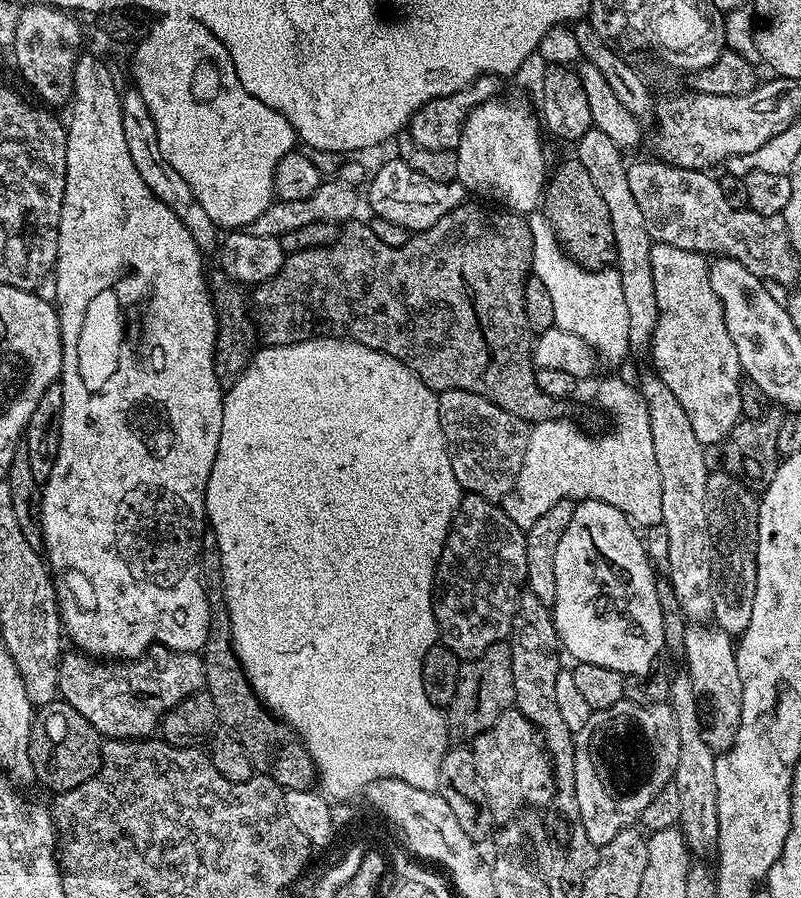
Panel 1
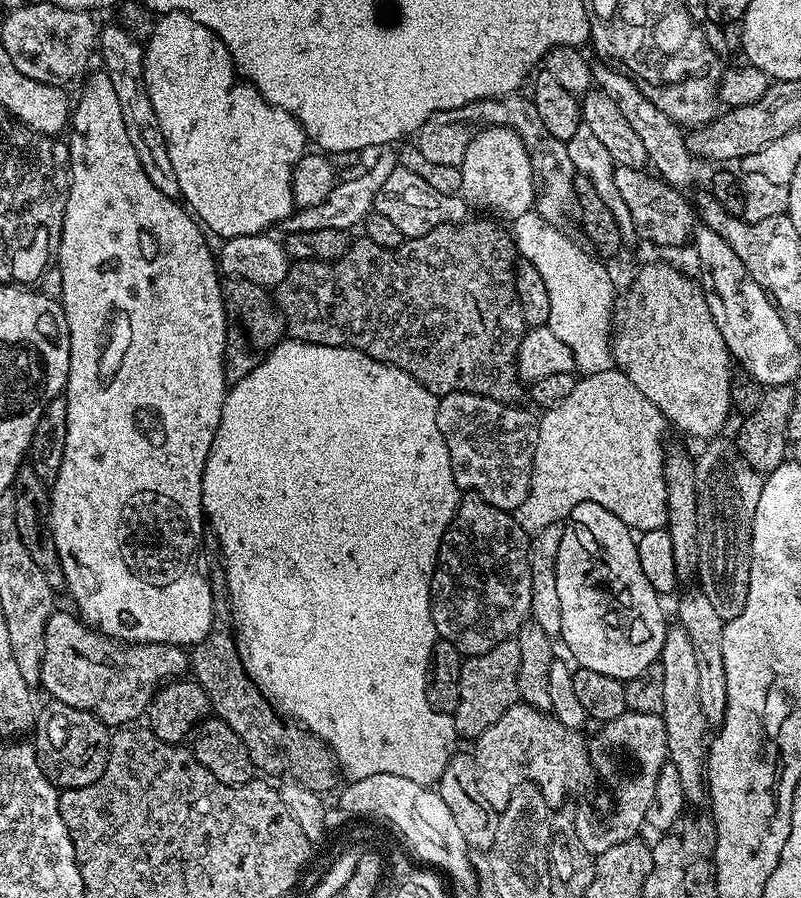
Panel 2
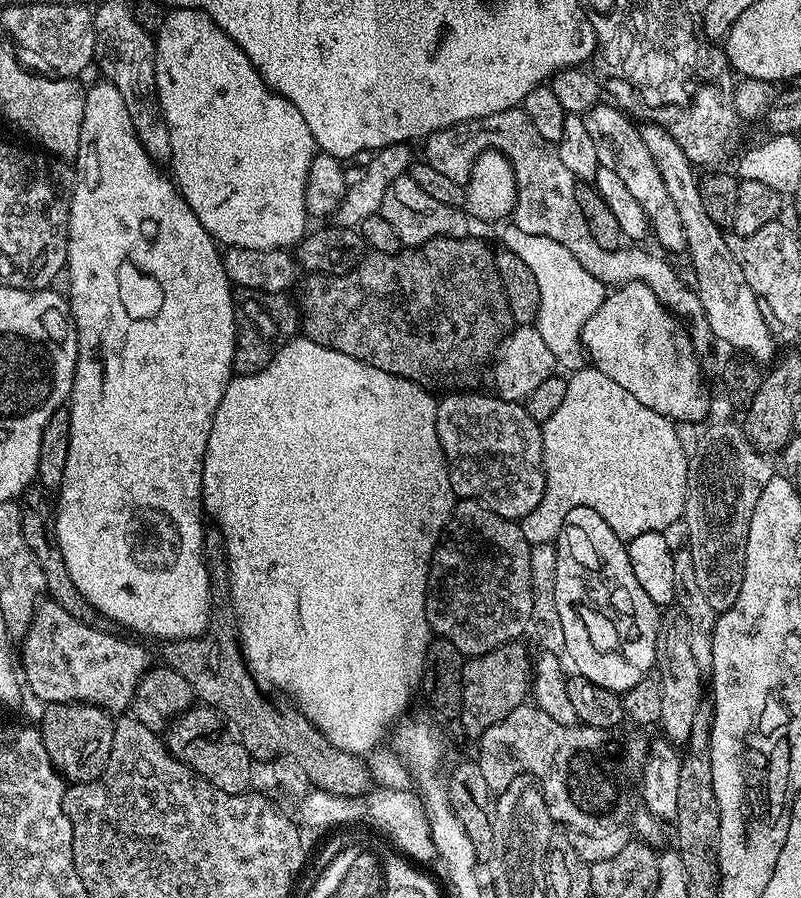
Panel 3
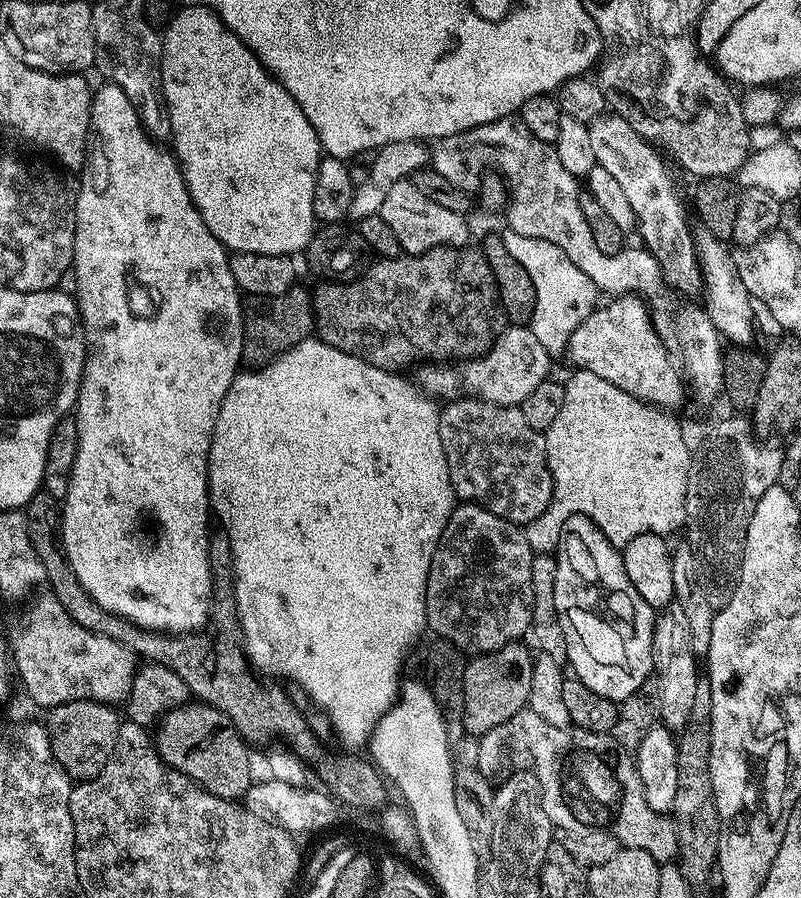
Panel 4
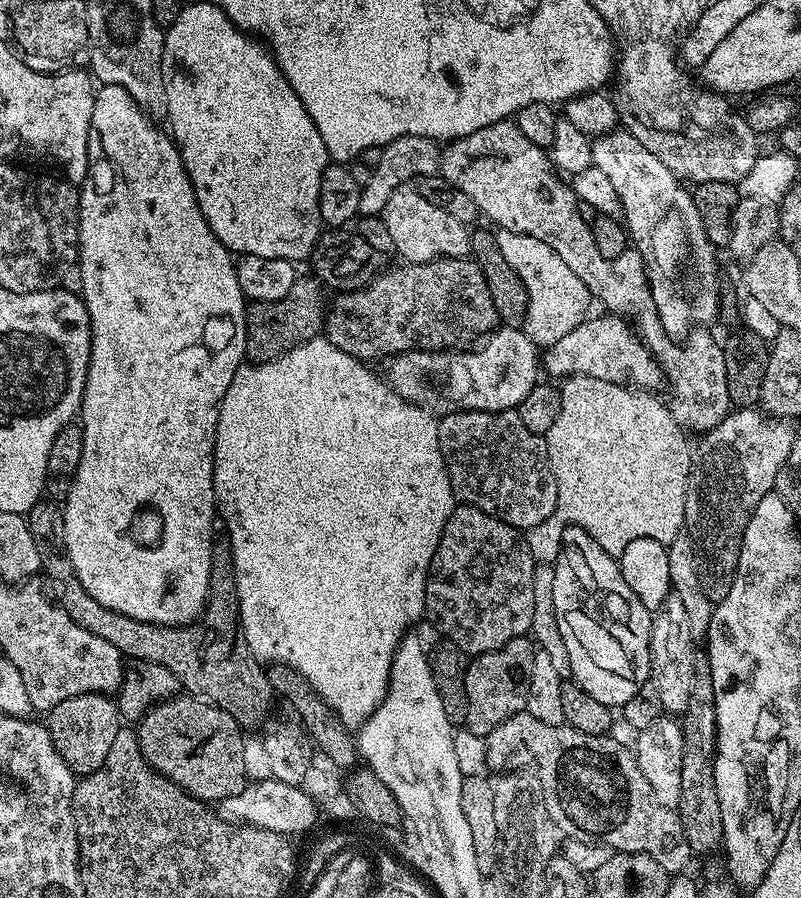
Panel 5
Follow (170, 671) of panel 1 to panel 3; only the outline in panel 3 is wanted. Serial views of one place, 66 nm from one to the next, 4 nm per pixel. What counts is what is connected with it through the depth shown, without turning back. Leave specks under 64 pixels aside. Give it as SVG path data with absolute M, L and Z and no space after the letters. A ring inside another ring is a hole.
M49 599L37 608L22 644L23 683L27 691L29 688L45 705L75 702L93 704L109 714L123 713L131 705L134 690L150 667L148 652L142 645L111 636L100 626L84 624Z

